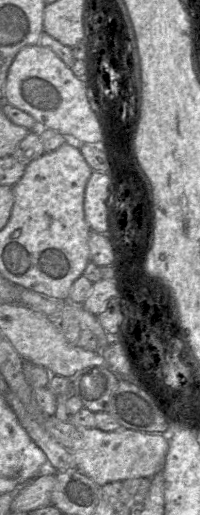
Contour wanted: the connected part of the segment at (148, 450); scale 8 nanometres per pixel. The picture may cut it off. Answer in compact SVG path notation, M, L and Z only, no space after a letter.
M123 426L110 432L98 428L79 430L80 438L68 450L76 461L77 469L99 486L119 480L152 478L163 470L168 451L168 441L163 435L131 430Z

